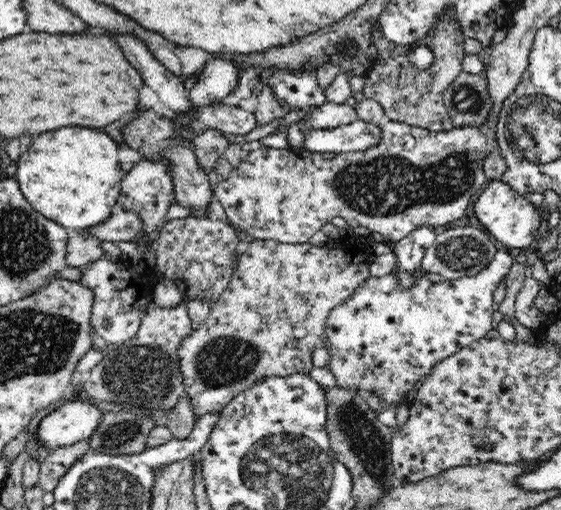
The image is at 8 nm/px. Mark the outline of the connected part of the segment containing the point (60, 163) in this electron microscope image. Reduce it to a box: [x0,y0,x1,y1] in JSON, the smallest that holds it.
[16,127,125,232]

